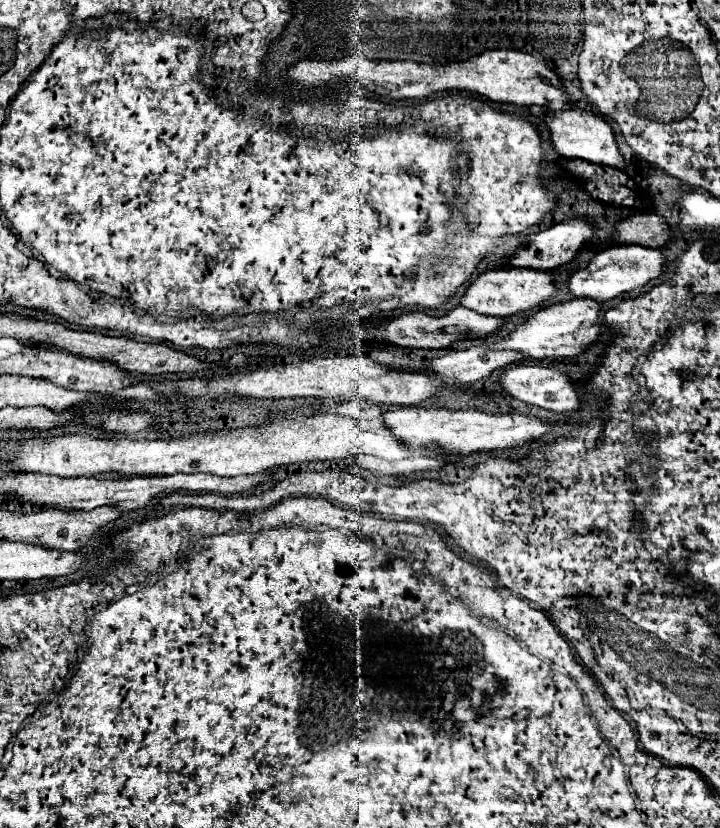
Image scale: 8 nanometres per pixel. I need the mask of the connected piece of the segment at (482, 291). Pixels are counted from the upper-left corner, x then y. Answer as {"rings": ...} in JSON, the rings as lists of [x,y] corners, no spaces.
{"rings":[[[505,268],[505,270],[489,270],[481,272],[465,290],[461,298],[461,306],[475,310],[487,316],[511,316],[515,312],[525,312],[537,308],[547,298],[555,294],[551,284],[551,276],[541,270],[525,270],[525,268]]]}

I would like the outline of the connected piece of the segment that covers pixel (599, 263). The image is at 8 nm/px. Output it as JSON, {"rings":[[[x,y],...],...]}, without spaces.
{"rings":[[[613,244],[613,246],[597,250],[595,256],[589,260],[587,268],[573,272],[567,280],[567,288],[575,298],[591,298],[591,300],[603,304],[615,296],[641,288],[649,280],[657,278],[661,274],[663,262],[665,260],[659,250],[645,248],[645,246],[633,246],[633,244],[629,244],[629,246]]]}

